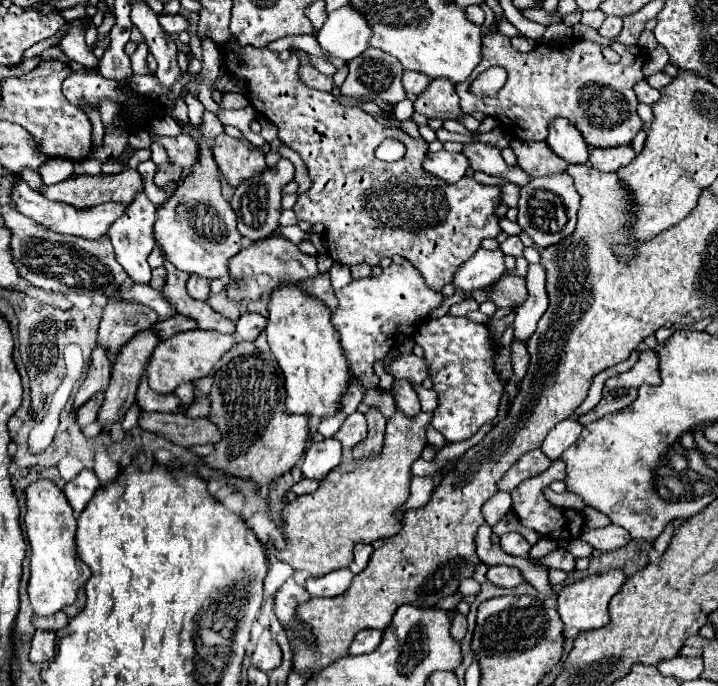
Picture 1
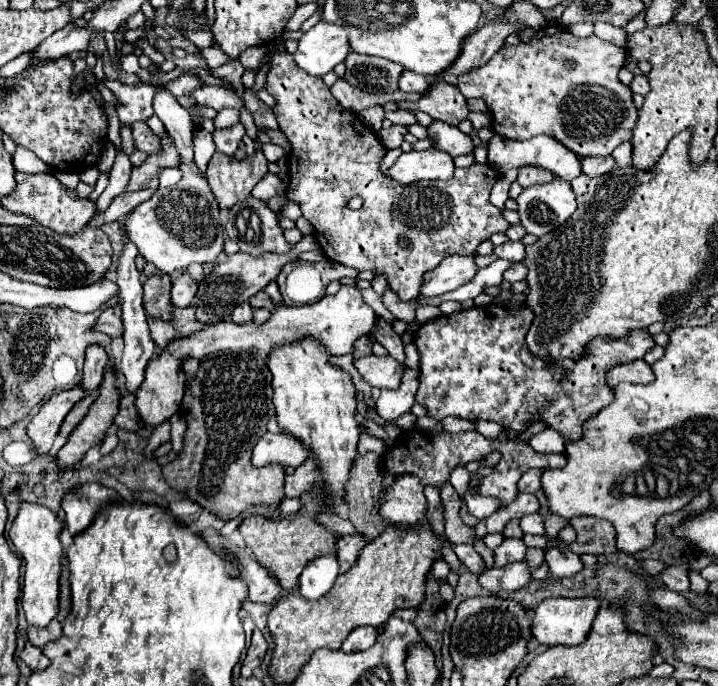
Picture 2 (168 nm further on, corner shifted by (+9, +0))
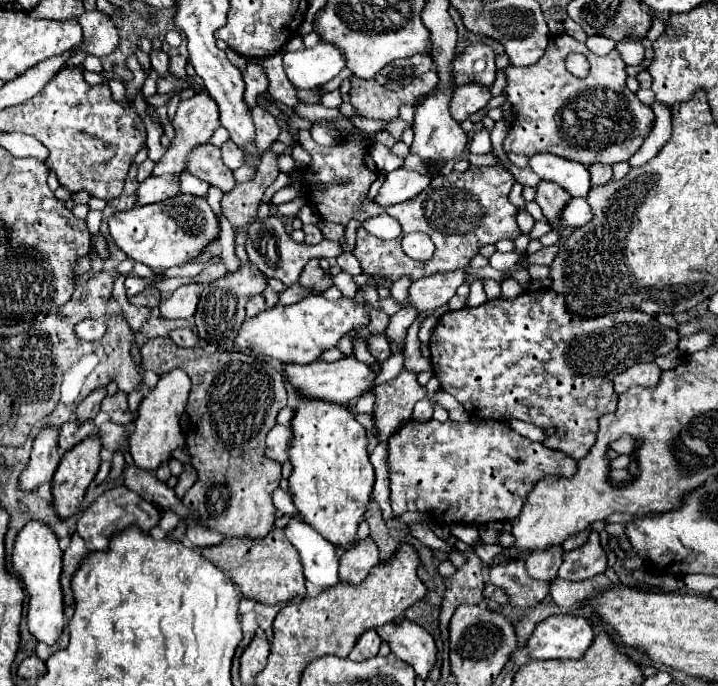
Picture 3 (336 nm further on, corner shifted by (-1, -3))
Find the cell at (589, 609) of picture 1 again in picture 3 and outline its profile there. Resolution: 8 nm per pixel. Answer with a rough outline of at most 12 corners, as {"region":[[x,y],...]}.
{"region":[[587,617],[537,623],[531,659],[579,659],[595,639]]}

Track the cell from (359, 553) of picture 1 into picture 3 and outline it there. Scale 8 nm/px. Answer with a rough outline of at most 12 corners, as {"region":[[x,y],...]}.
{"region":[[371,537],[341,553],[341,581],[359,583],[379,563]]}

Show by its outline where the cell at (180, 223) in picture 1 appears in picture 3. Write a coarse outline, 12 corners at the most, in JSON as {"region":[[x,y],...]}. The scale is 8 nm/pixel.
{"region":[[207,197],[115,213],[109,231],[151,269],[195,261],[221,235]]}

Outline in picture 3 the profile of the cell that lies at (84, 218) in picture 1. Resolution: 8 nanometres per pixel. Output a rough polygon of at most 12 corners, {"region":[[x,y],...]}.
{"region":[[179,175],[147,177],[135,203],[165,201],[179,193]]}

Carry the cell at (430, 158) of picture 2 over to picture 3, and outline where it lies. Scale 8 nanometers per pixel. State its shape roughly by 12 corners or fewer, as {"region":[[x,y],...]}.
{"region":[[399,167],[387,175],[375,201],[401,203],[431,183],[429,171]]}

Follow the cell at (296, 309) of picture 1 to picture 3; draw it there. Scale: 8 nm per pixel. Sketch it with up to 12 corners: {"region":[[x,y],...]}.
{"region":[[297,393],[289,491],[349,545],[373,491],[355,409]]}

